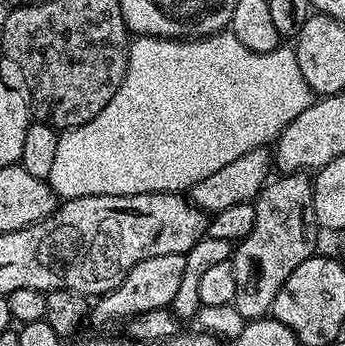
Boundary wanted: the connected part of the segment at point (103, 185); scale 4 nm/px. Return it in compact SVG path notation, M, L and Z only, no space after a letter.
M223 30L216 36L204 36L201 38L187 38L175 40L173 38L159 38L156 36L138 36L131 43L128 66L124 74L124 82L120 82L120 90L112 94L112 102L92 118L92 122L84 122L79 128L65 129L59 135L56 146L56 159L52 165L52 174L48 181L50 189L63 201L76 198L88 198L89 196L131 196L132 194L148 194L149 192L176 192L185 193L200 178L208 178L208 174L216 174L228 162L236 162L244 154L248 154L254 148L261 148L277 140L278 136L316 99L311 92L308 82L304 80L304 74L300 74L300 62L296 62L296 54L293 47L280 46L268 54L260 54L256 50L248 50L243 46L240 38L236 38L229 30Z

